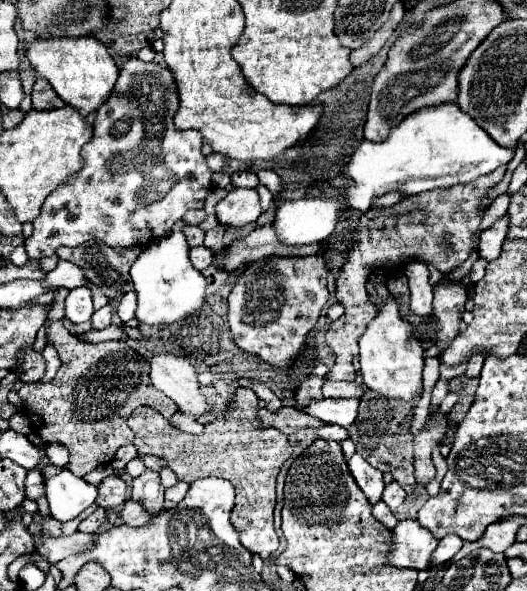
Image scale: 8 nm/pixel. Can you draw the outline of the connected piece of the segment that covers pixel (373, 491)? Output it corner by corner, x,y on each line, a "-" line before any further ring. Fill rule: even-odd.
353,454
353,458
347,462
349,466
349,472
351,476
355,478
357,486
365,492
369,504
377,504
381,500
381,494
383,494
383,476
377,468
373,468
367,460
363,460
361,454

